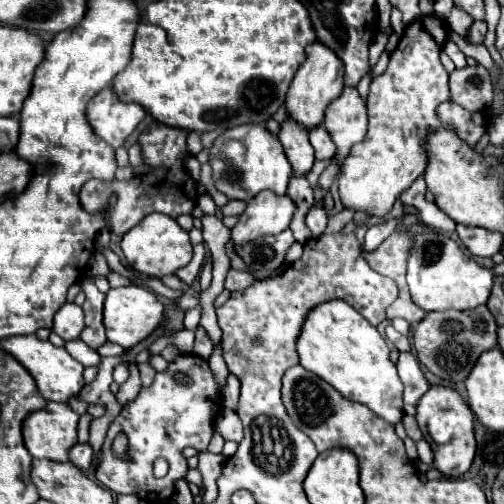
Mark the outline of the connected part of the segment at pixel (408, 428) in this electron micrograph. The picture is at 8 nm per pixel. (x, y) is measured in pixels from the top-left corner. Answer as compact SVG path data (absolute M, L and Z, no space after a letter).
M405 415L402 419L402 423L409 438L415 442L423 439L423 434L419 429L415 416Z

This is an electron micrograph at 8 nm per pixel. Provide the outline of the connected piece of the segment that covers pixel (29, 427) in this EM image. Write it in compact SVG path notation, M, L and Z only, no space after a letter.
M46 402L42 410L30 412L22 422L22 436L34 458L68 462L68 450L76 444L80 416L60 402Z

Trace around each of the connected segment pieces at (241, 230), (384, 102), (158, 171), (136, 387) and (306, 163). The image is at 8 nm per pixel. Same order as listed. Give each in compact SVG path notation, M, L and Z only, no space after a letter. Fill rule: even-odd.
M264 190L248 202L240 222L232 228L232 240L234 244L246 244L264 234L280 234L290 226L294 212L296 206L288 194L278 196L272 190Z
M426 14L416 18L412 24L406 26L404 36L400 38L400 44L390 54L388 68L374 76L368 92L368 132L366 138L352 146L350 154L344 158L344 164L340 166L338 176L338 192L344 208L348 210L360 210L368 216L384 218L392 210L396 198L426 170L426 150L424 150L424 132L428 128L446 126L436 116L436 106L442 102L448 102L448 72L444 70L440 62L440 50L446 42L446 22L436 14Z
M152 122L152 126L140 136L140 146L142 146L144 162L154 168L152 172L144 176L136 176L128 182L114 180L110 184L104 184L100 180L90 180L84 184L80 192L80 202L88 212L96 214L104 206L108 206L104 212L108 228L118 234L124 234L126 230L136 226L146 214L162 212L166 216L178 218L180 214L190 214L192 208L196 206L196 184L184 170L184 156L188 154L186 132ZM110 200L116 200L116 202L110 204Z
M135 362L130 363L128 369L130 376L128 380L119 387L119 392L115 395L122 406L134 400L142 388L137 364Z
M286 118L280 126L278 140L284 146L294 176L306 176L314 164L314 148L308 140L308 130L304 130L300 122L292 122L292 118Z

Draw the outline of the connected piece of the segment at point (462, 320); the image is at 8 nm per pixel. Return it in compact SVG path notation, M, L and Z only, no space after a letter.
M478 306L474 310L464 312L444 310L444 312L428 312L416 324L412 340L420 364L424 364L438 378L460 384L470 374L478 356L496 346L496 330L498 326L486 306Z

